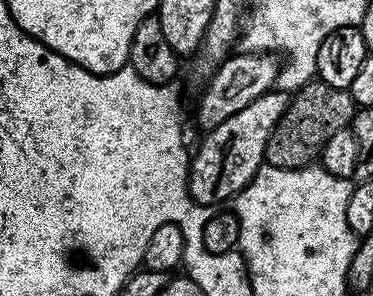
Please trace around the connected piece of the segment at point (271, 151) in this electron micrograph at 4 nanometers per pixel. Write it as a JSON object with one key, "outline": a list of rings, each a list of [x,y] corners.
{"outline":[[[311,81],[290,95],[286,112],[280,117],[272,137],[268,137],[265,162],[280,169],[309,167],[321,156],[324,141],[336,133],[336,129],[350,127],[356,104],[347,89],[336,89],[321,81]]]}

